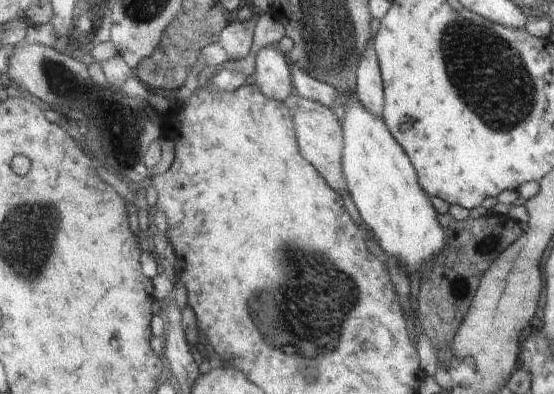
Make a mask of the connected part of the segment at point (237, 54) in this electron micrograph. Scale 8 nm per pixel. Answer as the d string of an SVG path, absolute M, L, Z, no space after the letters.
M256 17L247 21L236 21L233 18L219 34L218 43L222 43L229 54L229 60L240 60L248 55L253 46L253 32L257 25Z

